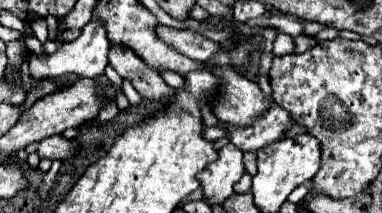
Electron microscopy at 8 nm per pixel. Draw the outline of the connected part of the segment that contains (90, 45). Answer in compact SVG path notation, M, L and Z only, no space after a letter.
M89 21L83 27L83 33L79 39L61 43L53 55L37 57L35 53L29 53L29 77L31 79L51 79L51 77L63 77L63 75L99 77L105 73L105 67L109 61L107 55L109 55L109 41L105 37L105 29L101 27L99 21Z

